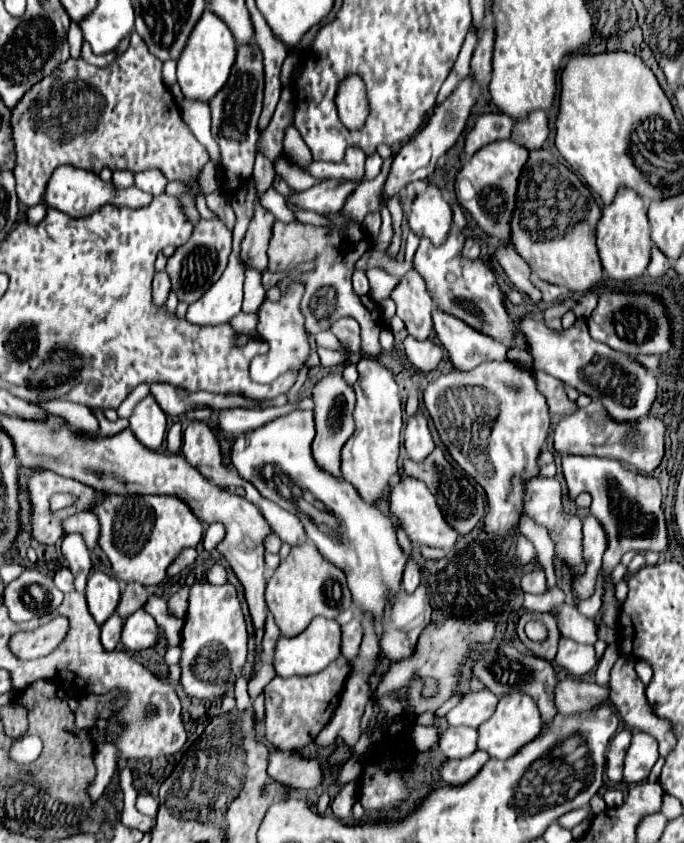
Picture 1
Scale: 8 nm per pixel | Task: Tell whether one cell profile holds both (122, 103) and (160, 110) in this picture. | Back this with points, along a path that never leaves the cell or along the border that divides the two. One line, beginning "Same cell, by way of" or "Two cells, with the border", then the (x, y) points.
Same cell, by way of (125, 126), (149, 126)

